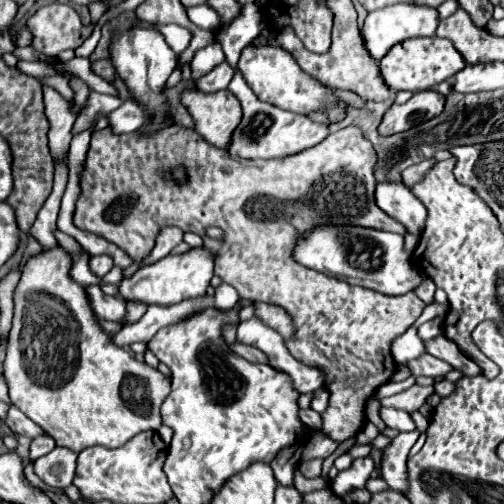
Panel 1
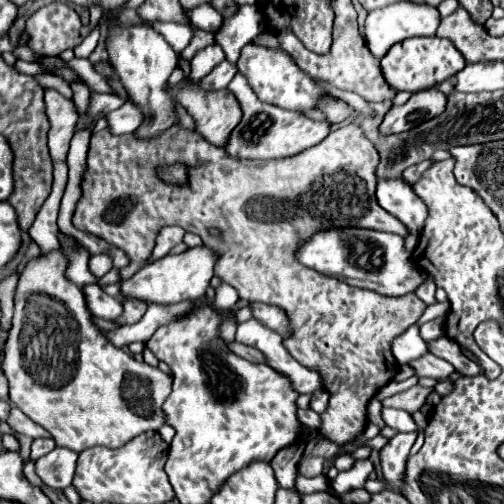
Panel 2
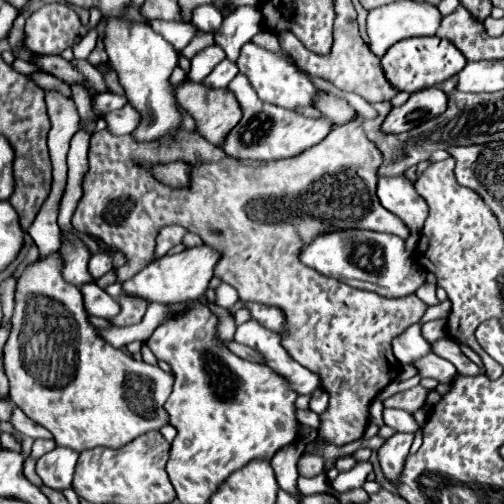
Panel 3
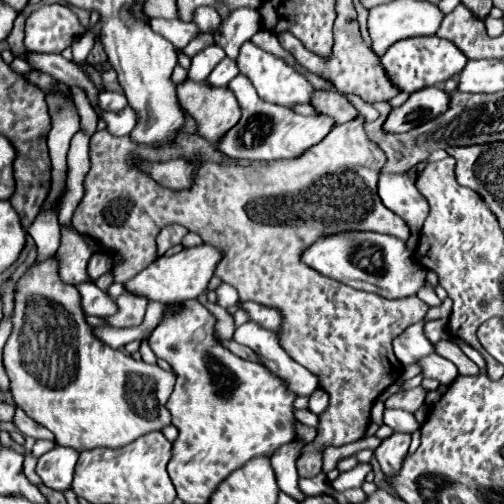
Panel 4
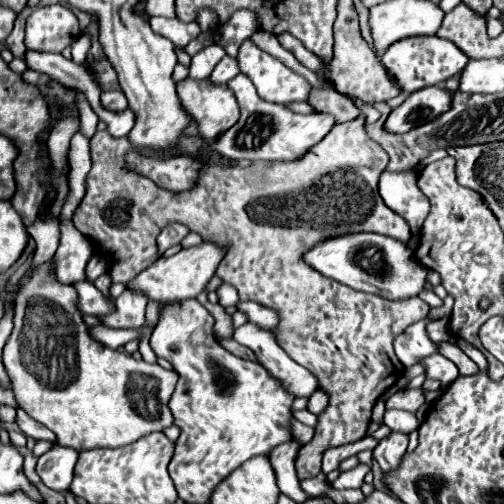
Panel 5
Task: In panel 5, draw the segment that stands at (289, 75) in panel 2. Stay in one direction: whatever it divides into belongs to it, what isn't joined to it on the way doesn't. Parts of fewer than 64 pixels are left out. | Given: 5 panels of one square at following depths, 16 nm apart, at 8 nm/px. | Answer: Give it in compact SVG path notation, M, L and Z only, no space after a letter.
M246 40L239 48L238 66L240 72L246 74L252 84L256 86L256 92L262 100L266 102L274 102L274 104L292 104L292 102L308 102L308 92L312 92L310 82L296 74L292 68L288 68L284 62L280 62L278 58L274 58L272 54L260 50L252 40Z

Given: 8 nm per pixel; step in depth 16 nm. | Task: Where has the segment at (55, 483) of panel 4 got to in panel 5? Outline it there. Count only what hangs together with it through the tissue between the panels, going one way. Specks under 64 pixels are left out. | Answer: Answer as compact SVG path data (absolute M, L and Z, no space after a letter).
M54 444L52 450L48 450L46 454L42 454L38 458L36 472L48 488L64 492L64 490L70 488L76 460L78 460L76 450Z

